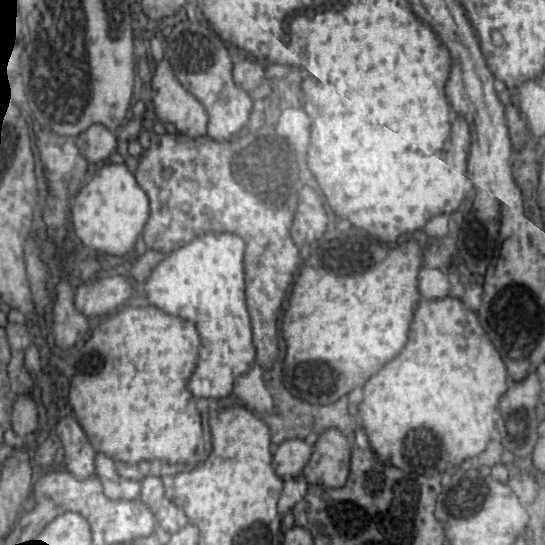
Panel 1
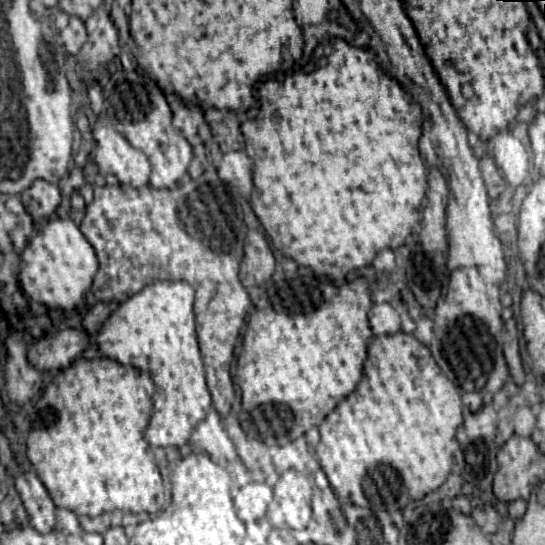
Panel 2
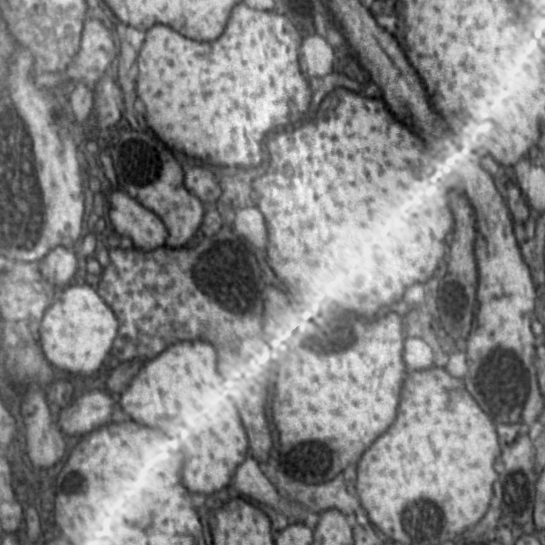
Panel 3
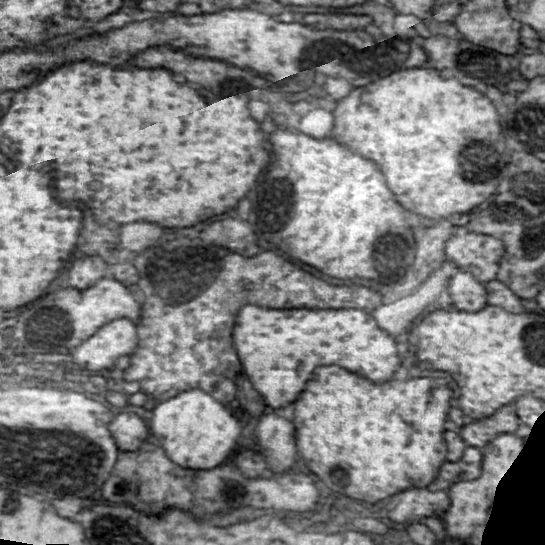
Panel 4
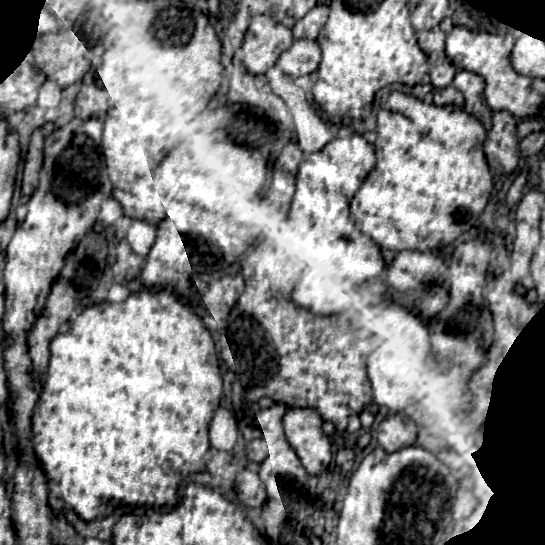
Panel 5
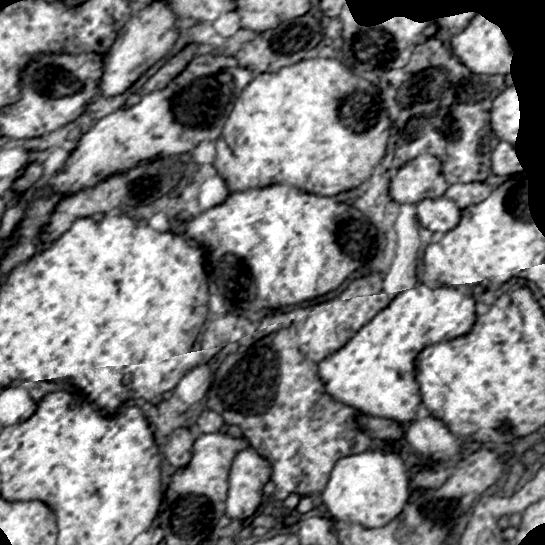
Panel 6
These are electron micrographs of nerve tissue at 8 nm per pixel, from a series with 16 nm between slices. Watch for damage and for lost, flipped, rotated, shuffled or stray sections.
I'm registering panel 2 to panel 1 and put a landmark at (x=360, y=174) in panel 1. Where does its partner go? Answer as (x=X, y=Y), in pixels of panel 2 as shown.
(x=304, y=214)

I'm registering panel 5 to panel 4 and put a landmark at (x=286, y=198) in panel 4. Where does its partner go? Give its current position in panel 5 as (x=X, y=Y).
(x=192, y=241)

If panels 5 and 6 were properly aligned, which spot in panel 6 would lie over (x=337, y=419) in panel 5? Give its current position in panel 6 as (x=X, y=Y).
(x=281, y=488)

